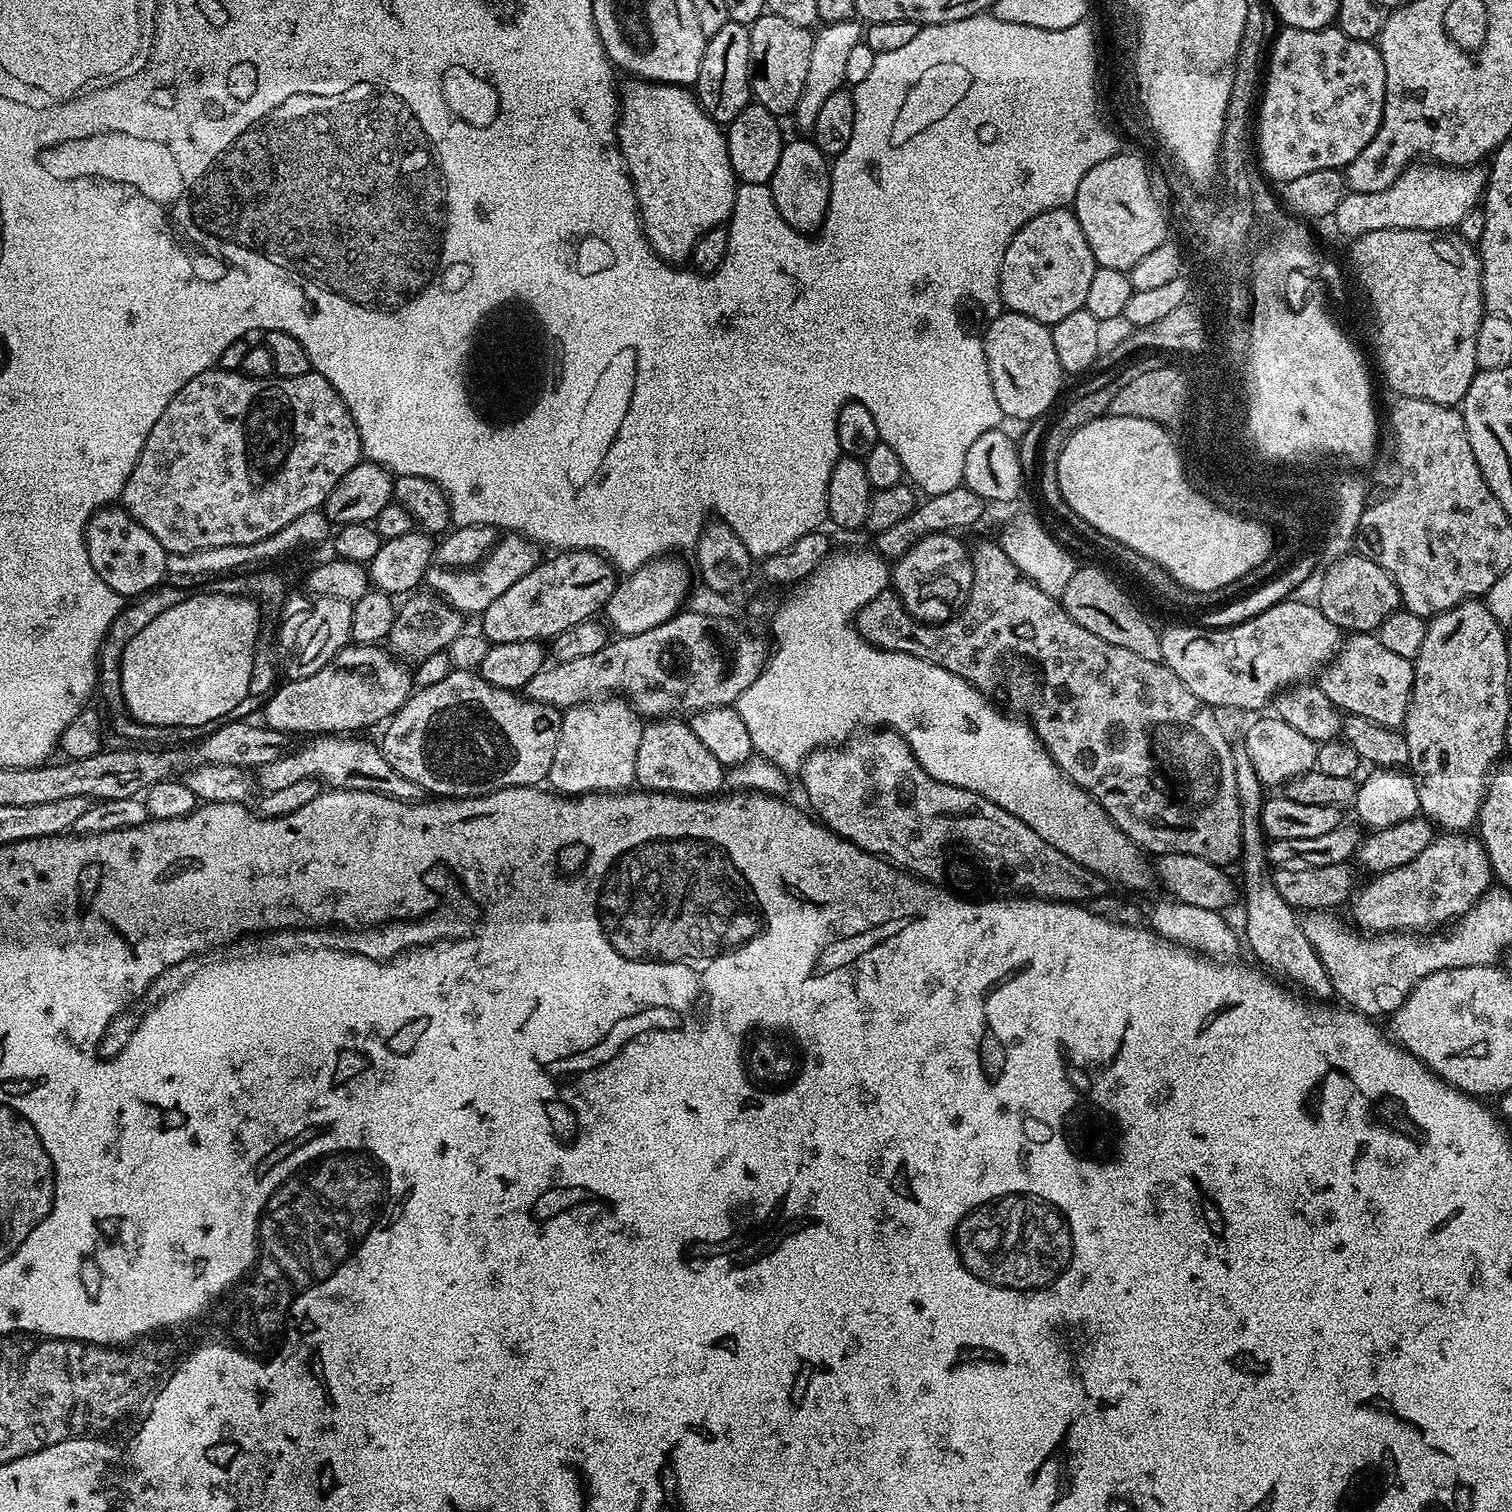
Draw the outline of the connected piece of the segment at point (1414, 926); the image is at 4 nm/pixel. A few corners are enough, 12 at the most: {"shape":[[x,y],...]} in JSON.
{"shape":[[1440,834],[1350,900],[1361,933],[1428,934],[1494,877],[1475,835]]}

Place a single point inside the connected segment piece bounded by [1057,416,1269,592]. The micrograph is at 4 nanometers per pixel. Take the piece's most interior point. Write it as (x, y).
(1119, 475)

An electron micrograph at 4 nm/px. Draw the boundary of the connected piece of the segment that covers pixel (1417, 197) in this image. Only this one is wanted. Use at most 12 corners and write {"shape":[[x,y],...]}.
{"shape":[[1413,163],[1338,202],[1347,238],[1452,230],[1485,187],[1475,167]]}

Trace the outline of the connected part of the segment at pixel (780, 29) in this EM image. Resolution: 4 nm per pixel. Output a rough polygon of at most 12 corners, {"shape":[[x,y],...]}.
{"shape":[[762,15],[748,29],[755,103],[795,113],[813,33]]}

